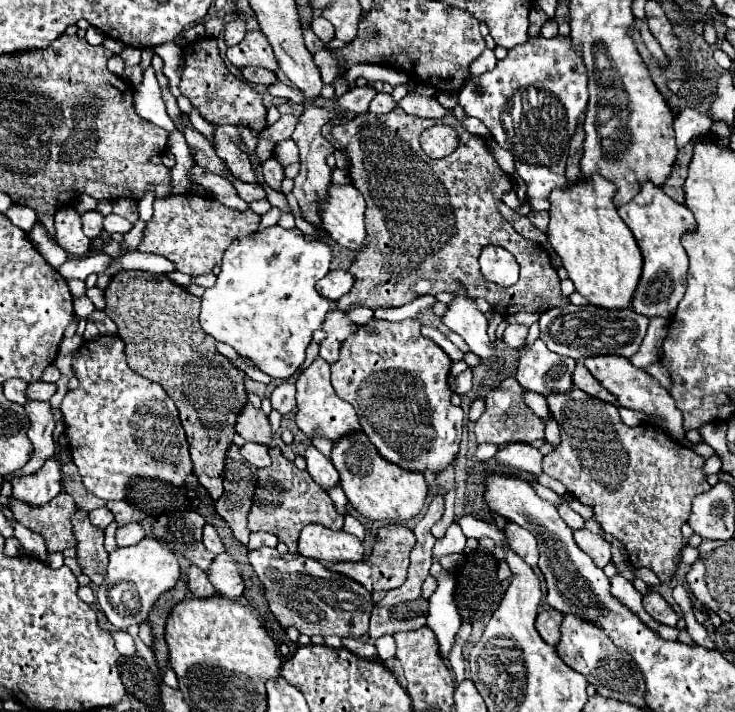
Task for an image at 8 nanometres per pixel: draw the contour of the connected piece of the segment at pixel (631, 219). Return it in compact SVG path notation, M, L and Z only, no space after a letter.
M647 181L641 185L639 195L619 207L619 215L633 231L645 261L643 275L635 291L633 309L647 317L671 317L675 313L675 299L681 299L687 287L689 259L681 245L681 235L687 231L687 227L691 227L691 223L695 223L695 219L691 219L691 211L671 199L663 189Z

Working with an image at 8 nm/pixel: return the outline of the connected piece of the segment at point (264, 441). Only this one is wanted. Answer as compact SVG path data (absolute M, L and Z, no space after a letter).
M247 403L247 407L243 409L243 415L239 415L239 427L235 429L241 437L245 437L245 441L253 441L261 445L271 445L273 441L273 429L269 425L267 415L251 407L251 403Z

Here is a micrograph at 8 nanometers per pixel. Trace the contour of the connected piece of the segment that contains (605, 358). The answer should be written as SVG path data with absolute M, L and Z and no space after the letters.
M599 355L599 357L587 357L583 361L583 365L591 371L591 375L609 391L617 397L619 405L627 407L627 409L635 409L635 411L643 411L647 415L661 415L665 419L663 429L675 439L675 441L683 441L685 439L685 427L683 427L683 413L677 409L675 399L669 395L667 389L659 387L659 383L655 383L655 379L651 379L651 375L643 369L637 369L629 359L617 357L617 355Z

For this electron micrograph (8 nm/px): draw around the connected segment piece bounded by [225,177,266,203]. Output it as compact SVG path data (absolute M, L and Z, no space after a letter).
M234 177L225 178L229 179L229 181L233 183L233 186L235 187L237 193L239 193L239 196L244 201L247 201L247 203L251 203L253 201L258 201L266 198L266 192L258 183L247 184L239 180L235 180Z

